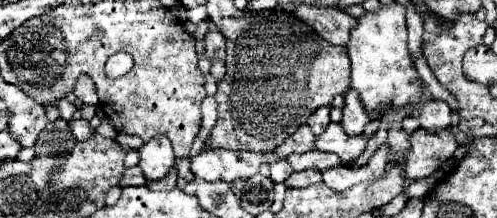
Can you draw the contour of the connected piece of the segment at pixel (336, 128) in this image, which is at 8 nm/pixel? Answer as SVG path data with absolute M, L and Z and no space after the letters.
M328 124L328 128L316 138L316 150L336 152L344 164L356 160L366 150L366 136L348 136L340 124Z

